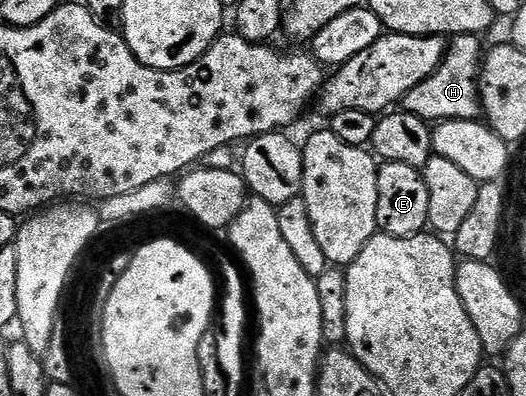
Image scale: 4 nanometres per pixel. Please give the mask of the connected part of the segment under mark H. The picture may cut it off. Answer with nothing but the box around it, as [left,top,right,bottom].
[402,34,486,124]

